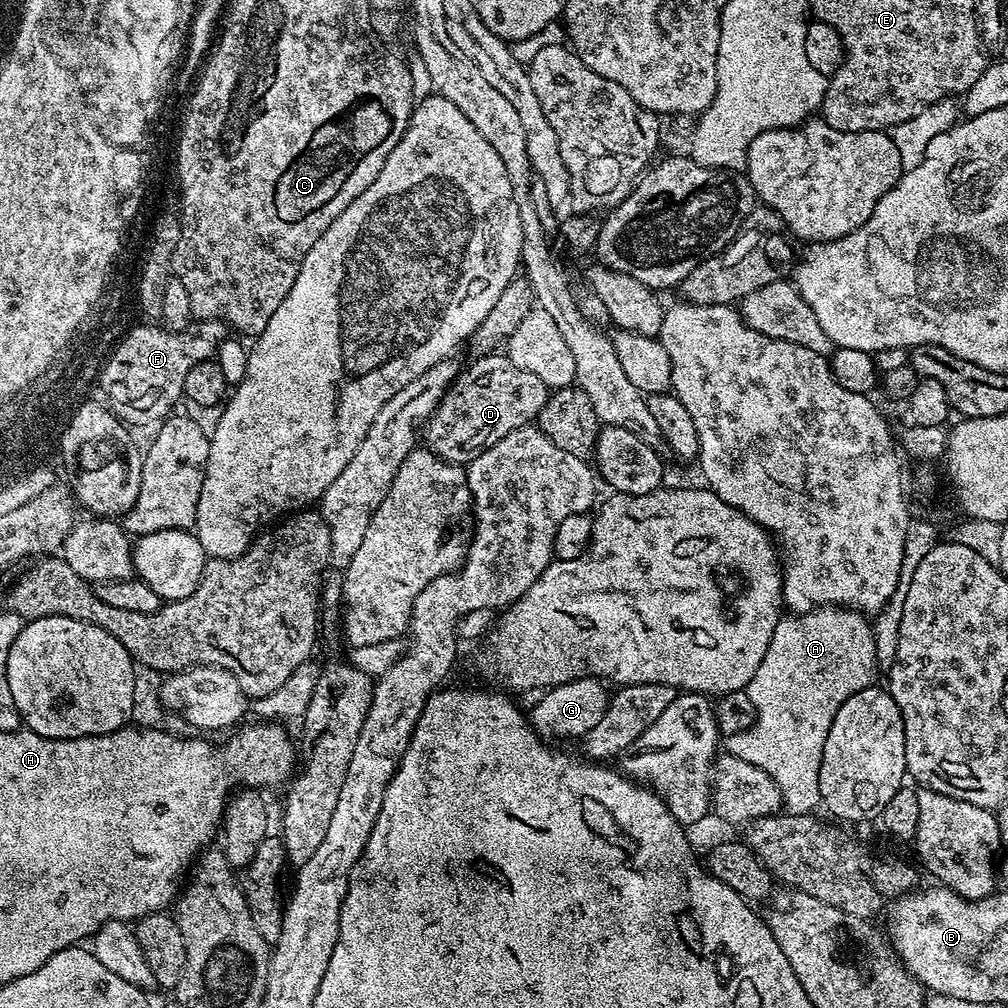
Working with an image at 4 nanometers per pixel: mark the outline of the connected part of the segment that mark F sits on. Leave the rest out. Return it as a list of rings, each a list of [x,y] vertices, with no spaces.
[[[196,320],[190,327],[178,332],[171,332],[160,324],[152,326],[150,324],[153,323],[144,323],[148,324],[133,325],[125,337],[114,346],[98,377],[98,388],[100,386],[104,391],[105,398],[103,399],[107,407],[111,408],[112,412],[128,426],[133,426],[132,424],[159,425],[175,409],[172,407],[182,400],[186,375],[190,374],[194,366],[213,359],[217,355],[218,347],[230,336],[228,325],[221,320]]]

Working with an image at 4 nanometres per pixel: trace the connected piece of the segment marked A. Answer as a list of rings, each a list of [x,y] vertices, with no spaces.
[[[821,606],[812,609],[811,612],[785,615],[778,622],[778,626],[774,630],[774,638],[770,638],[770,646],[766,646],[766,654],[762,658],[762,662],[758,666],[754,678],[748,684],[747,691],[751,702],[754,704],[756,722],[751,731],[727,737],[726,748],[728,744],[729,750],[732,751],[729,753],[735,759],[746,762],[750,766],[758,766],[758,770],[766,770],[766,774],[770,774],[770,778],[774,778],[774,782],[780,788],[780,792],[783,793],[787,809],[791,813],[812,814],[817,811],[816,807],[818,809],[821,807],[820,767],[822,766],[822,746],[826,746],[826,734],[830,734],[830,726],[834,722],[834,718],[841,706],[851,696],[858,694],[863,688],[873,687],[875,680],[872,679],[876,676],[876,636],[872,633],[868,620],[869,617],[859,610],[841,608],[839,606]]]

